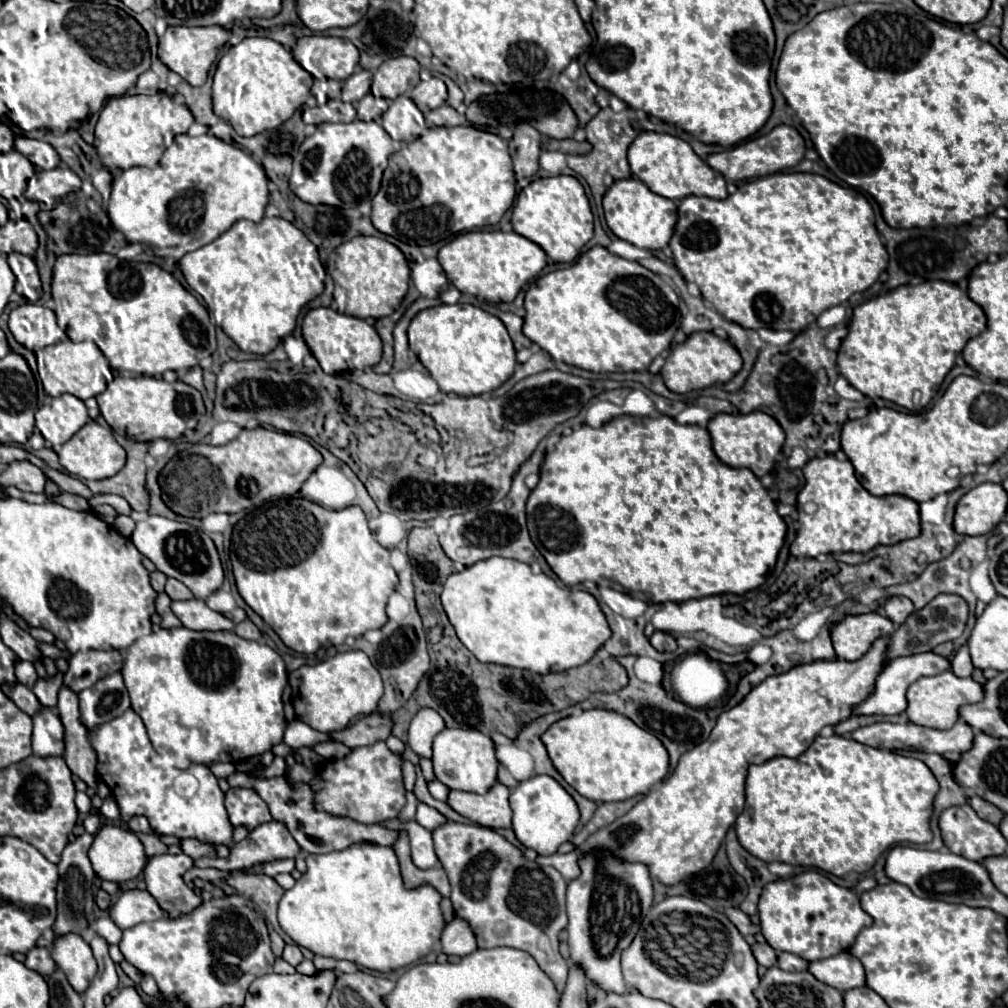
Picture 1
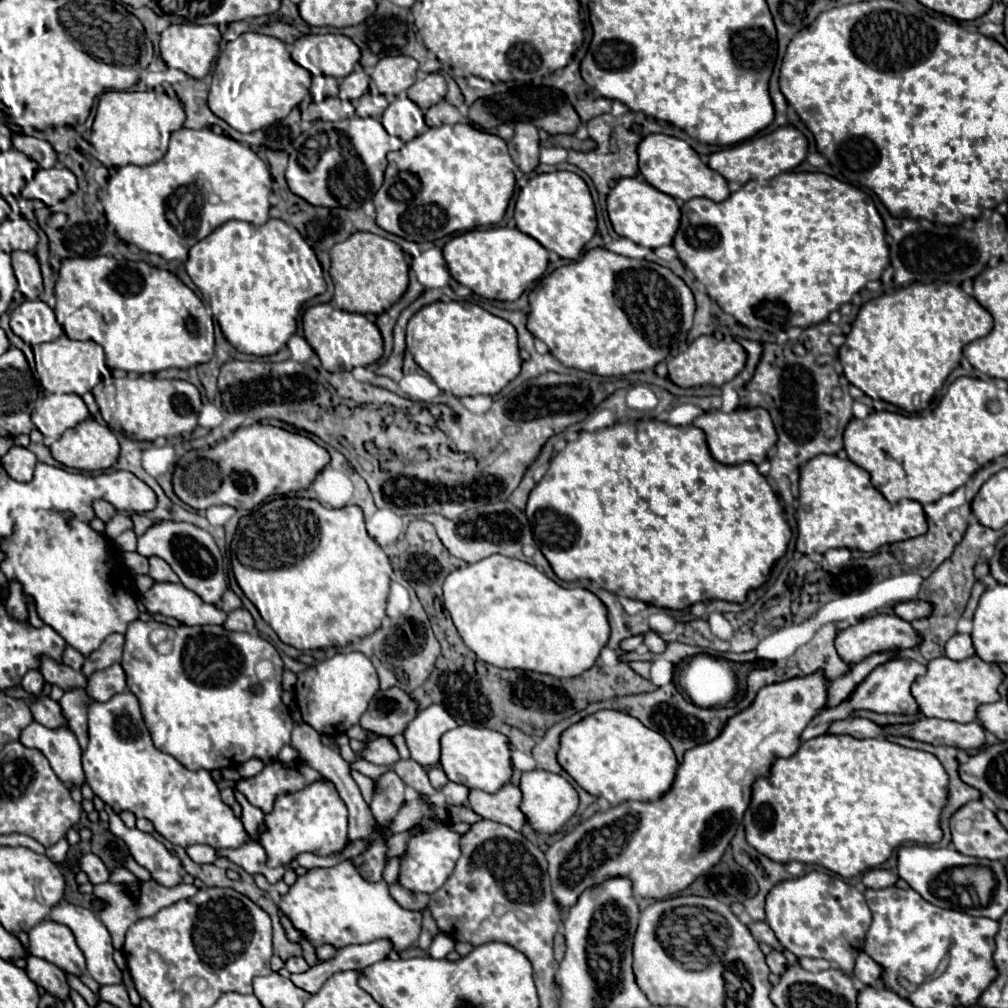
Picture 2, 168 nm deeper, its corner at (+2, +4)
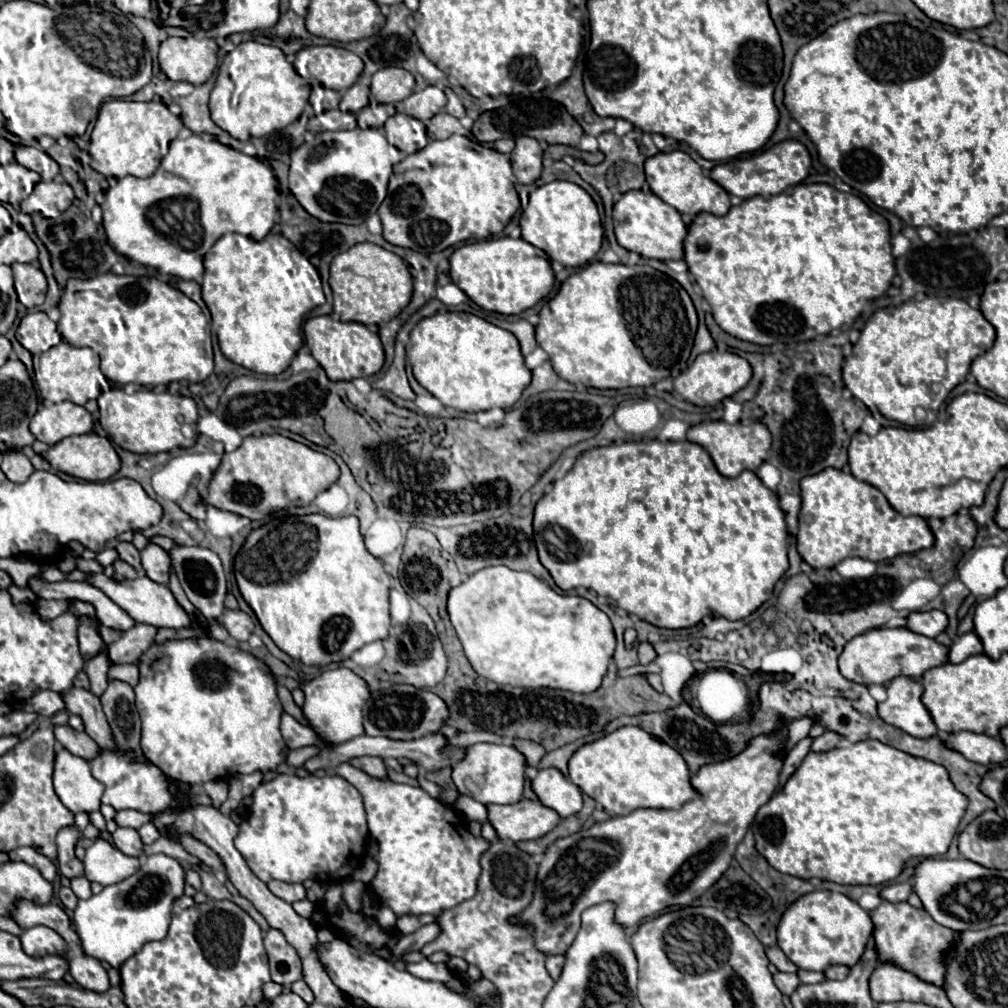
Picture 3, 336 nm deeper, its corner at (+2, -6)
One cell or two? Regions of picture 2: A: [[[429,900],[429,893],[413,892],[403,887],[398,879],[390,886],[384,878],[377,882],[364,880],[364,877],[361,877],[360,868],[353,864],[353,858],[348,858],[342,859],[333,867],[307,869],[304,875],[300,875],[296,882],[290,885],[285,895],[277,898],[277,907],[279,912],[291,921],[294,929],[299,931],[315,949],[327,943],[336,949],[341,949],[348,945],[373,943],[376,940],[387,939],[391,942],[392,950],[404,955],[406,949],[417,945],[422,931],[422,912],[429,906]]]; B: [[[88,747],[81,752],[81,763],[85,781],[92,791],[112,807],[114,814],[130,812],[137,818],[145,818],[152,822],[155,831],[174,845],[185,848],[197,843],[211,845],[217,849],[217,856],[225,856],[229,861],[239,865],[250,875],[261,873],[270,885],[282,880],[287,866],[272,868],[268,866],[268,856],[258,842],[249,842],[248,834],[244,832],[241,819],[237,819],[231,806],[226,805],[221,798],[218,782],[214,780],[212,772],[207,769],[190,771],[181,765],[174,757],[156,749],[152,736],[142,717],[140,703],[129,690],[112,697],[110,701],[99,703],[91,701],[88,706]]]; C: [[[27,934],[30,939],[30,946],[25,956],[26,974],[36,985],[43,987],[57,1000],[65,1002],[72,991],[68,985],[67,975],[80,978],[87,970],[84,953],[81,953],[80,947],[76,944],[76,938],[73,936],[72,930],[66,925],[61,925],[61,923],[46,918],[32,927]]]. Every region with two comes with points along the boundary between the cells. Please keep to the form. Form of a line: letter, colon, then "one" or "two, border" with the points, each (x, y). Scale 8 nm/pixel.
A: two, border (389, 886), (389, 894), (399, 904), (405, 908), (422, 910)
B: two, border (248, 842), (236, 847), (217, 850)
C: two, border (27, 953), (52, 962), (67, 974)

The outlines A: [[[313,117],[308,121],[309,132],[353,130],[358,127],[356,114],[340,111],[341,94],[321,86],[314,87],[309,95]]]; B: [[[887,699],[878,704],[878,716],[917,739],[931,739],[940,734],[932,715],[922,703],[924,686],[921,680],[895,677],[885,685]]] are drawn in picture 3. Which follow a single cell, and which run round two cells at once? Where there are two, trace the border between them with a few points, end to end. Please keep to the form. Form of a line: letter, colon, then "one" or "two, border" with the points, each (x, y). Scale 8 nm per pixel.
A: one
B: one

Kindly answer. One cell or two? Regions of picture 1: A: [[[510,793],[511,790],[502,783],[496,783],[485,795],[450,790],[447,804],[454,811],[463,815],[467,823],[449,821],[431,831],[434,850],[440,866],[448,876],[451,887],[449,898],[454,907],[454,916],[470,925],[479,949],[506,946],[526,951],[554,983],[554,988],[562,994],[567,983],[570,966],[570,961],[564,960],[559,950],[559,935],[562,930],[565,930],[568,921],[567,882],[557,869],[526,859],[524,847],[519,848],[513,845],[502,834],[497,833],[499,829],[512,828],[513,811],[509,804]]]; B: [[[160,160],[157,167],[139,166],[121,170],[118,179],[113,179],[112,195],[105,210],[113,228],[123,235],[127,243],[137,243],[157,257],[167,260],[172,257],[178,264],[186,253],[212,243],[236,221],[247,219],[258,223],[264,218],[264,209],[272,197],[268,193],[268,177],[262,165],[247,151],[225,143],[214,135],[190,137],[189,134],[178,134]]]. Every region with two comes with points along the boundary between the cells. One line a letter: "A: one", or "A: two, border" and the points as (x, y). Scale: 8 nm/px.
A: two, border (467, 822), (477, 823), (496, 830)
B: one

